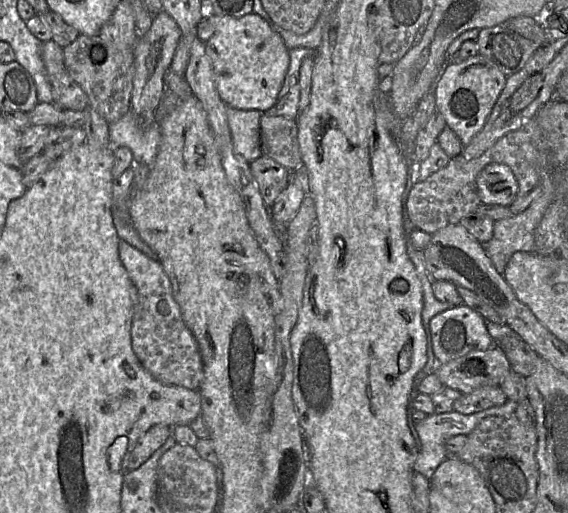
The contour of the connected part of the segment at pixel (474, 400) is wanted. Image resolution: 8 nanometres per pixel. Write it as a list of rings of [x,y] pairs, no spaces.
[[[485,386],[471,393],[462,394],[453,404],[459,413],[470,415],[494,406],[500,406],[507,400],[499,386]]]

